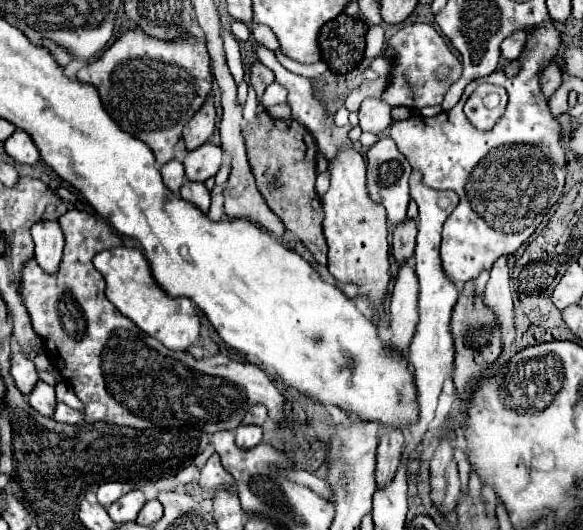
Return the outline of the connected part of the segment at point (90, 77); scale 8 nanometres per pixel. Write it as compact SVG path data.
M135 28L115 40L101 58L85 64L77 72L77 80L97 88L115 124L145 142L157 158L157 168L161 168L173 158L185 158L187 150L181 132L211 94L211 60L203 38L189 36L165 42L153 40Z

